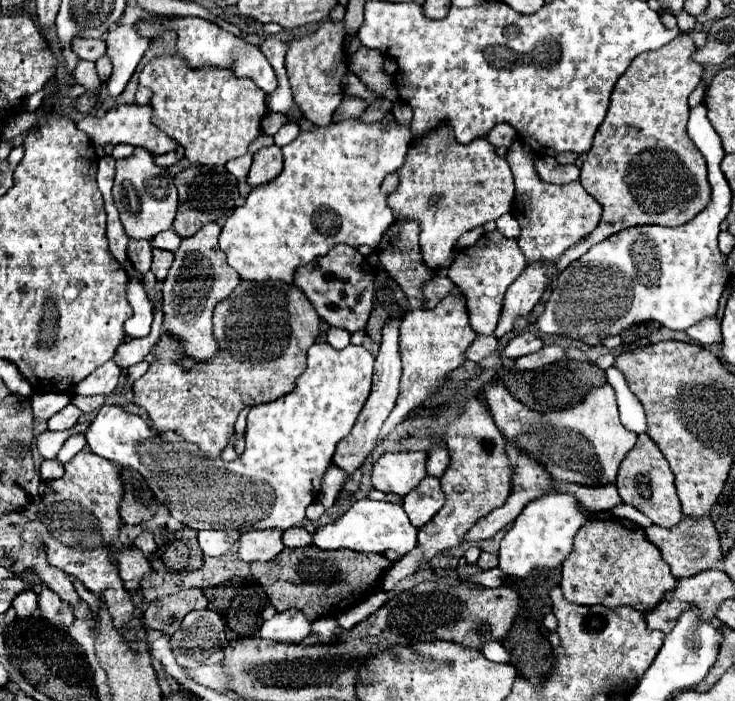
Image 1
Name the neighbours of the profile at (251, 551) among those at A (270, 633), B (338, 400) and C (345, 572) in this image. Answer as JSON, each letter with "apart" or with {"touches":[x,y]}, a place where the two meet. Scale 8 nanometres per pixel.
{"A":"apart","B":{"touches":[263,529]},"C":{"touches":[268,559]}}

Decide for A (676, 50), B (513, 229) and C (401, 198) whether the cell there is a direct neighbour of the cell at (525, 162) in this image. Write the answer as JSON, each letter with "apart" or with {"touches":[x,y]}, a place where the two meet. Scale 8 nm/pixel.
{"A":{"touches":[586,235]},"B":{"touches":[518,224]},"C":{"touches":[514,182]}}

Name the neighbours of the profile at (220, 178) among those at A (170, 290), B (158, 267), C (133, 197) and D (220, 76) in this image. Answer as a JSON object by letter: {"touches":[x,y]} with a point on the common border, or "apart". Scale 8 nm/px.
{"A":{"touches":[195,232]},"B":"apart","C":{"touches":[178,201]},"D":{"touches":[208,165]}}

